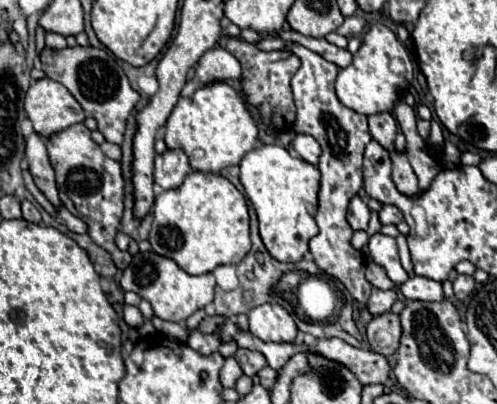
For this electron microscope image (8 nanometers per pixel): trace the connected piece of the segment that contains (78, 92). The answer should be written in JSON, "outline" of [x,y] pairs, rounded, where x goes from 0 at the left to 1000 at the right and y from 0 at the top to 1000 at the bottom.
{"outline":[[[153,114],[153,119],[133,119],[121,129],[101,129],[93,119],[80,149],[85,149],[85,173],[93,178],[93,188],[133,213],[137,228],[161,252],[169,277],[189,287],[189,297],[197,302],[197,322],[209,332],[209,342],[225,356],[241,356],[249,337],[254,292],[262,287],[282,238],[258,208],[258,193],[245,163],[237,158],[237,149],[229,144],[229,134],[217,124],[185,119],[185,114],[173,114],[173,119]]]}

